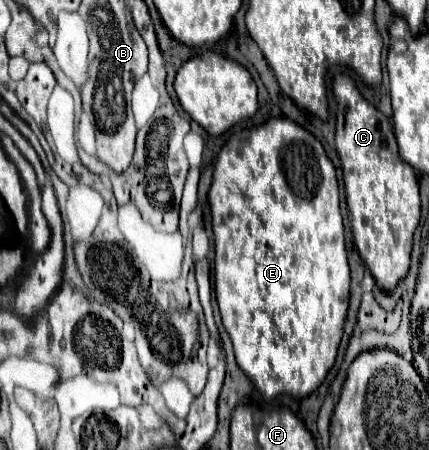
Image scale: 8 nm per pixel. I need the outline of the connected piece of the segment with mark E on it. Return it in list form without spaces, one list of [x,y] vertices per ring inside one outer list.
[[[284,117],[270,119],[250,129],[244,137],[232,137],[232,141],[228,141],[222,147],[216,159],[214,181],[208,193],[208,201],[212,209],[212,229],[214,229],[214,239],[216,239],[216,247],[214,247],[216,249],[216,261],[214,261],[216,289],[214,291],[216,291],[216,301],[220,305],[222,323],[232,339],[234,355],[240,369],[246,373],[246,377],[256,385],[256,389],[264,395],[266,400],[282,393],[298,397],[298,399],[308,397],[312,391],[318,389],[318,385],[324,381],[326,373],[334,365],[340,337],[344,331],[348,297],[350,297],[350,269],[348,269],[348,259],[346,259],[346,249],[344,249],[344,225],[342,225],[342,213],[340,213],[338,179],[336,179],[336,169],[332,161],[326,157],[320,141],[314,135],[310,135],[306,129],[302,129],[298,123]]]

